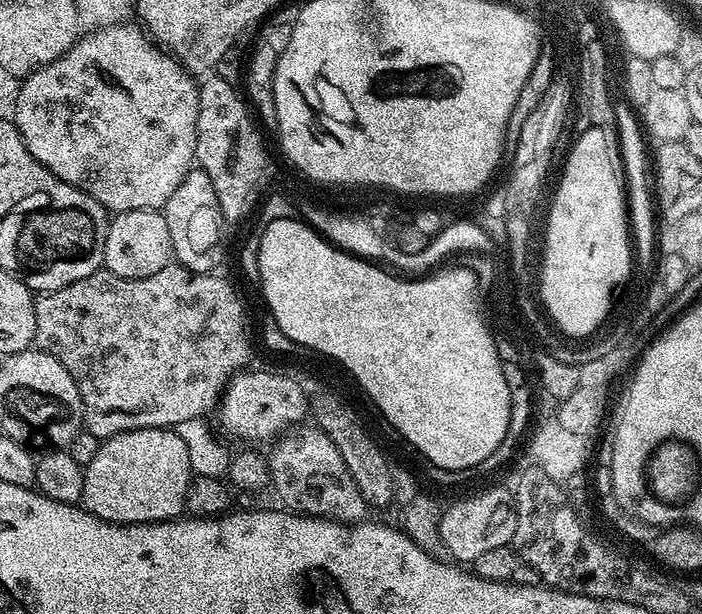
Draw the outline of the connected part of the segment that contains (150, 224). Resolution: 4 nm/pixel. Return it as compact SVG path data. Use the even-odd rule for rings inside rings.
M126 210L117 212L108 221L103 267L122 278L146 278L173 263L170 229L166 226L163 211Z

